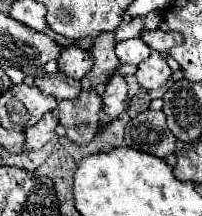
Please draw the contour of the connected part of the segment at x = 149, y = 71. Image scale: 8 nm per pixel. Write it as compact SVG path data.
M153 51L145 61L137 65L137 81L143 89L157 89L171 77L171 67L167 65L165 57Z

